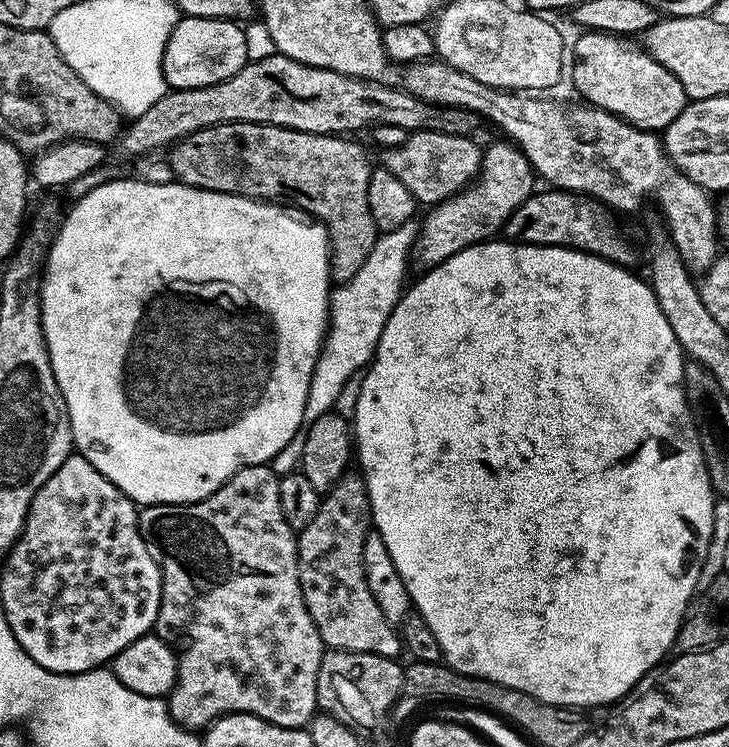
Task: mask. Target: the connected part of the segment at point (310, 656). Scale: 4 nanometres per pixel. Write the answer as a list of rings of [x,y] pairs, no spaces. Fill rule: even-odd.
[[[255,464],[239,468],[223,486],[214,490],[214,494],[193,504],[149,504],[139,509],[140,533],[160,568],[162,582],[160,609],[156,615],[154,632],[160,639],[171,644],[178,653],[176,685],[173,686],[166,703],[168,713],[172,715],[172,721],[182,728],[204,730],[220,717],[229,716],[235,712],[249,712],[252,716],[283,728],[304,728],[312,717],[317,715],[316,683],[326,649],[306,610],[298,574],[298,554],[296,553],[298,536],[286,522],[286,514],[282,514],[282,498],[278,498],[279,485],[280,477],[272,472],[268,464]]]

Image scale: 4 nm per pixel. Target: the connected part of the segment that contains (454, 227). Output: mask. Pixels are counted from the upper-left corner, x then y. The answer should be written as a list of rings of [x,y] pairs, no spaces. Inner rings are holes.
[[[500,138],[497,144],[490,145],[483,153],[480,175],[475,182],[449,200],[427,209],[428,217],[418,224],[415,259],[420,259],[424,266],[441,264],[471,244],[493,239],[503,229],[510,214],[514,214],[514,210],[532,196],[537,184],[538,177],[524,153],[515,144]]]

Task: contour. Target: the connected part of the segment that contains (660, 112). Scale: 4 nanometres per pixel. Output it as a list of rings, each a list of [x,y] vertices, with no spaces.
[[[584,30],[576,40],[576,57],[570,60],[570,76],[583,99],[593,108],[620,116],[635,128],[665,130],[690,103],[682,82],[653,56],[631,48],[629,41],[610,32]]]

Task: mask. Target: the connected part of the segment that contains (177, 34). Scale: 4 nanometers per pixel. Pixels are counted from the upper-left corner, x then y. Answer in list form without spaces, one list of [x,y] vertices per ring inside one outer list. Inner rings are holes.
[[[181,17],[168,39],[163,56],[164,79],[171,89],[216,85],[233,77],[248,62],[243,27],[230,20]]]

